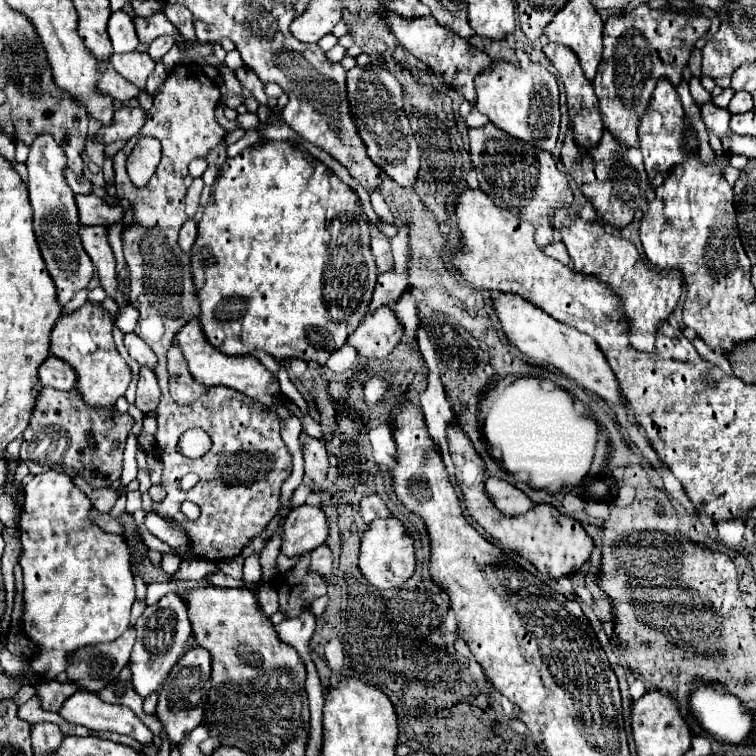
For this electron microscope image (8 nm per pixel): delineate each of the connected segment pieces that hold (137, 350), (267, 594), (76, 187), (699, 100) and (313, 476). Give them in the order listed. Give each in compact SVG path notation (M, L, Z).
M126 334L126 338L124 338L124 346L128 348L130 356L132 356L140 366L146 364L148 368L154 370L156 356L154 356L154 352L150 352L148 344L146 344L142 338L138 338L136 334Z
M264 584L262 590L258 592L258 604L268 616L276 614L278 612L278 592L270 584Z
M65 168L63 174L76 194L92 194L92 182L88 178L78 178L69 168Z
M692 77L690 79L689 89L693 99L700 107L711 99L710 93L702 87L700 79L697 77Z
M306 432L300 434L300 444L304 452L304 466L306 466L306 476L320 488L324 484L326 472L328 472L328 454L326 448L320 440L310 438Z

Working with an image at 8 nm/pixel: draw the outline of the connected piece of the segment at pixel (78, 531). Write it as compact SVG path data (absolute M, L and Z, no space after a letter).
M56 470L38 474L24 486L24 492L26 500L18 522L22 540L20 566L24 570L22 630L40 648L30 662L30 668L44 678L56 678L64 672L68 654L88 644L110 642L130 626L130 608L136 600L130 550L120 534L108 534L94 524L90 518L92 506L88 496L80 492L66 474Z

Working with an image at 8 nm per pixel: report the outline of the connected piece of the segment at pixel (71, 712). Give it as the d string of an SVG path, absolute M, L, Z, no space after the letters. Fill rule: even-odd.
M74 692L62 704L58 714L74 724L82 724L90 730L108 730L116 734L128 734L140 744L152 742L152 732L144 722L126 706L118 704L106 704L102 702L94 692Z

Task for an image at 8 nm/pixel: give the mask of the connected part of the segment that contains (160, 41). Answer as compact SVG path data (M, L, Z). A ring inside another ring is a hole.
M160 36L160 38L156 38L156 40L150 44L148 54L158 62L158 60L172 48L172 44L174 44L174 40L170 40L170 36Z

